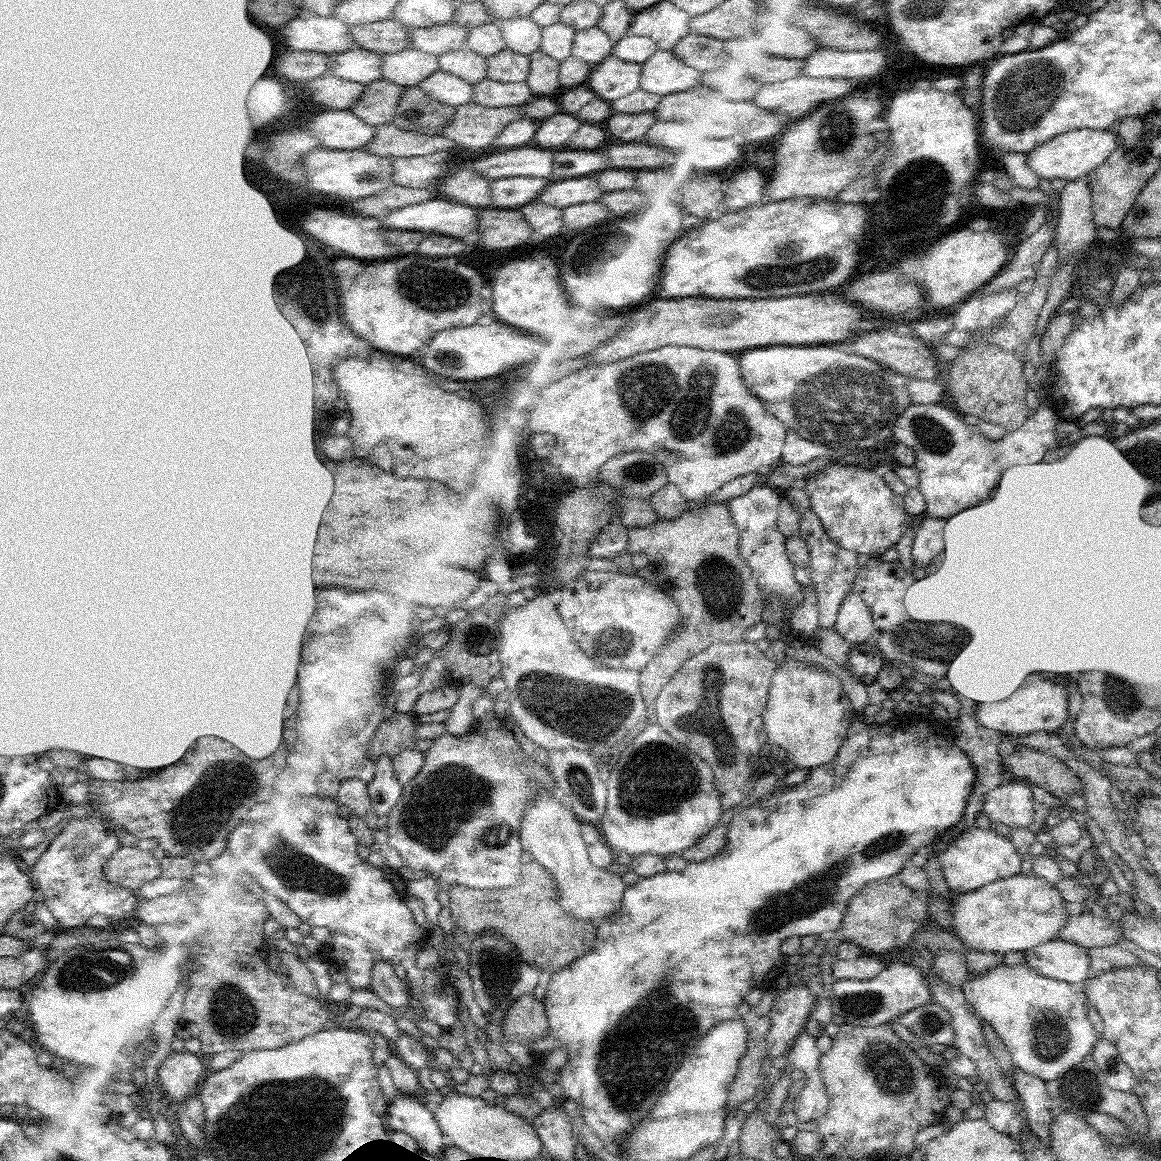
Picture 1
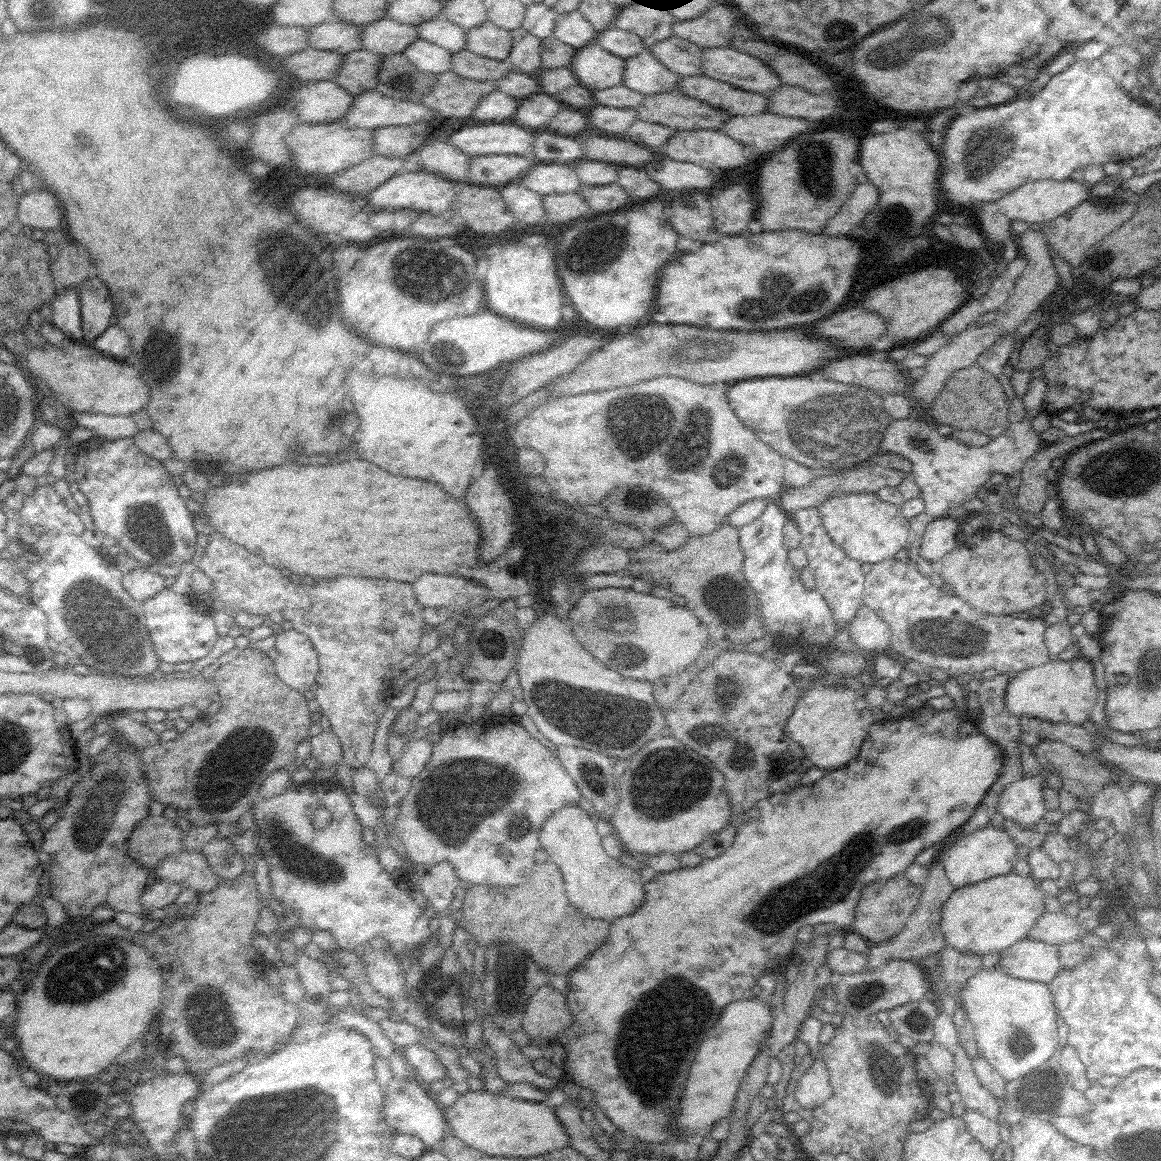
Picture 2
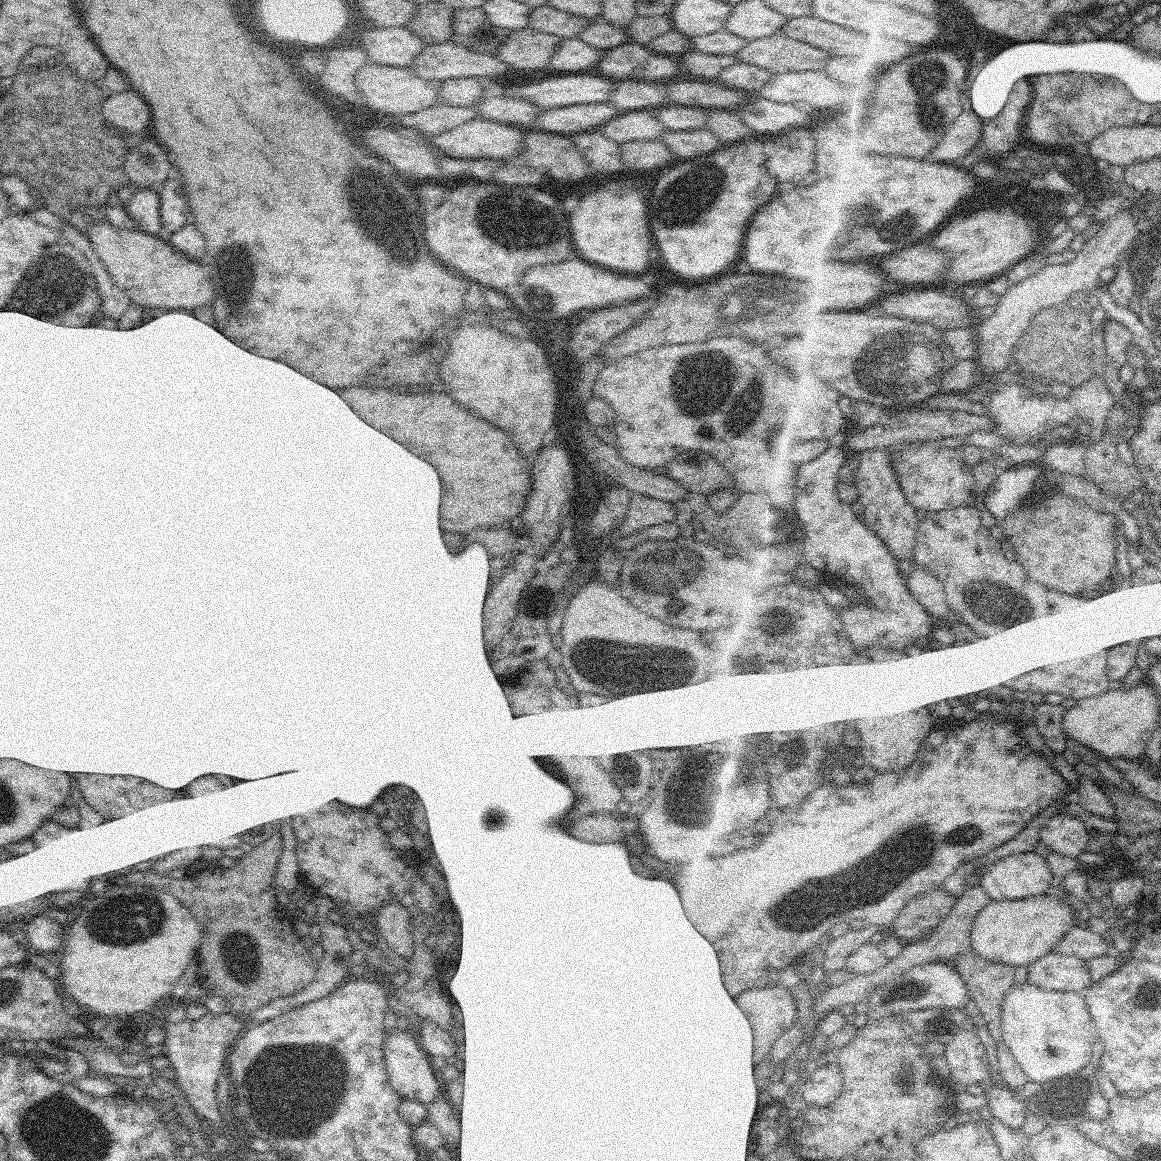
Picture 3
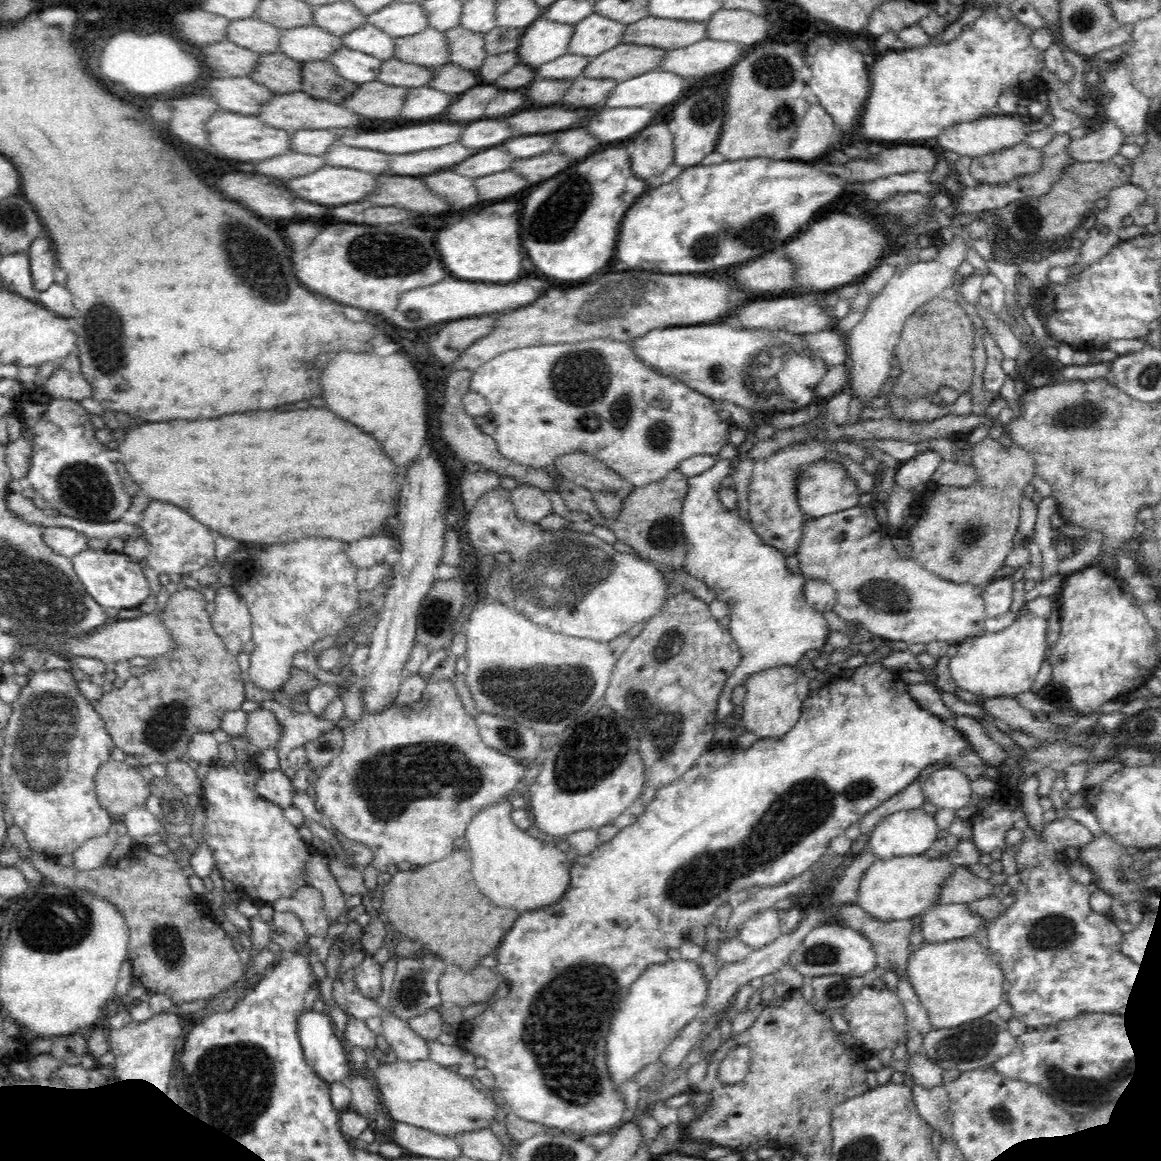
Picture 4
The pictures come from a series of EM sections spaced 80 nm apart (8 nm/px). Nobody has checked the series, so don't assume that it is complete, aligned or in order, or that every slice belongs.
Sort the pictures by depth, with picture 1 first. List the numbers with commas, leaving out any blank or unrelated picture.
1, 2, 3, 4

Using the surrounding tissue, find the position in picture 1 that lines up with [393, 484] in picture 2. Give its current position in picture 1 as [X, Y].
[389, 484]

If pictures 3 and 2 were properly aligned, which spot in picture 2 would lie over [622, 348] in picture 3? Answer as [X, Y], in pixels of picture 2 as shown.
[543, 397]

